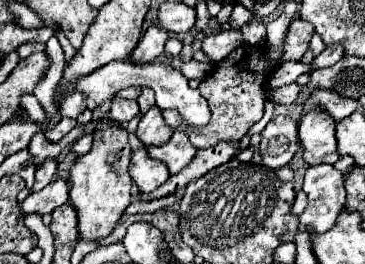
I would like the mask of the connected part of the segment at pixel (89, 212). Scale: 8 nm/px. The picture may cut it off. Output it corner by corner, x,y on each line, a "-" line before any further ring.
102,118
96,124
94,130
94,144
88,154
80,156
76,164
70,170
70,200
78,214
78,234
80,240
96,242
106,238
118,220
124,216
124,210
130,204
130,188
132,178
128,174
130,164
130,144
128,144
128,132
124,126
118,126
110,122
108,118

